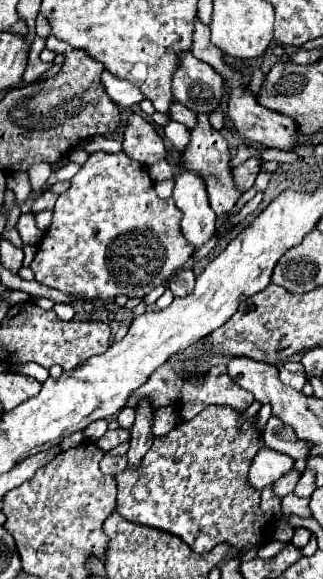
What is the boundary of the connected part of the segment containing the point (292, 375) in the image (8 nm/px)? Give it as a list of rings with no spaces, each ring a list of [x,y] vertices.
[[[287,361],[287,363],[281,363],[279,365],[279,377],[285,385],[301,391],[303,385],[307,383],[307,375],[305,375],[305,369],[301,367],[301,363],[295,363],[295,361]]]

